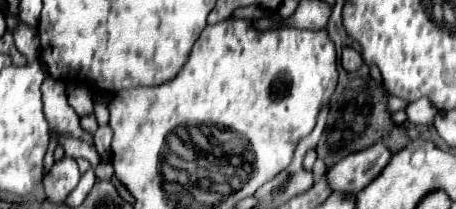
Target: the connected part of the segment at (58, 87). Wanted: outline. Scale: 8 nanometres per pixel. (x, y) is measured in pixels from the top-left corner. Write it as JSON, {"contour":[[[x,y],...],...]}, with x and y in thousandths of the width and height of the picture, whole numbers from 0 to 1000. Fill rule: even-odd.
{"contour":[[[101,368],[96,407],[92,407],[92,483],[96,483],[101,569],[110,589],[110,627],[114,636],[127,627],[132,694],[140,703],[145,742],[162,751],[162,761],[184,751],[211,809],[219,789],[219,742],[206,703],[202,646],[180,617],[175,560],[149,502],[140,388]]]}

